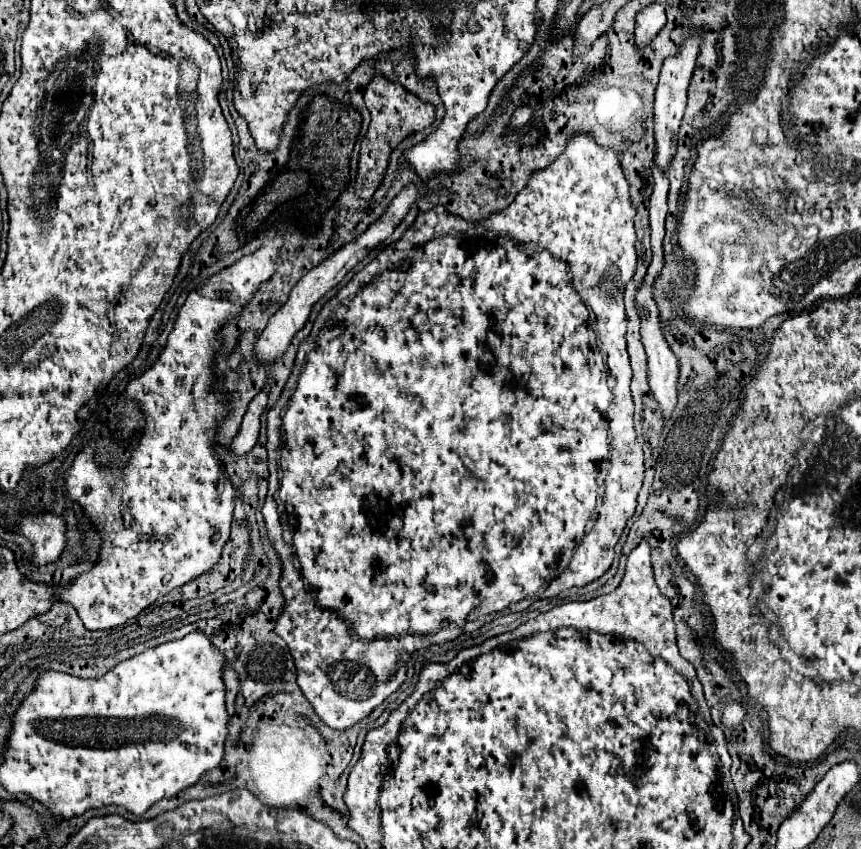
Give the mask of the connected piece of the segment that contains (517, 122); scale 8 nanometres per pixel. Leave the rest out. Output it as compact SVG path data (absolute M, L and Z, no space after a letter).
M524 106L524 108L520 108L520 110L514 112L510 126L512 126L512 128L520 128L520 126L524 126L530 118L532 118L532 110L530 110L528 106Z

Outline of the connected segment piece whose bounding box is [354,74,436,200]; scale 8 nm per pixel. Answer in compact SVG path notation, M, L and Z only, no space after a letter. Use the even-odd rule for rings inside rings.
M376 74L372 78L372 82L368 84L368 88L364 92L364 102L372 114L372 122L370 122L370 128L368 128L362 144L360 144L360 160L358 160L358 174L356 174L356 182L354 182L354 192L362 200L372 200L376 188L382 184L382 180L386 176L392 150L400 142L404 142L408 136L428 128L436 118L436 108L428 102L420 102L418 96L406 92L404 88L390 88L388 78L384 78L382 74Z

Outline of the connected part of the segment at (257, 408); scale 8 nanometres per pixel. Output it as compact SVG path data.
M268 386L250 402L246 414L244 414L244 420L242 420L242 426L240 426L240 432L236 434L234 442L232 442L232 450L234 454L246 454L250 452L256 442L258 442L258 432L260 432L260 416L266 408L266 400L268 400Z

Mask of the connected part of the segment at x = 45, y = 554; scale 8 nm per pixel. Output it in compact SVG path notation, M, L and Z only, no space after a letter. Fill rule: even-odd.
M36 512L30 516L22 514L18 530L34 544L34 556L32 556L34 564L42 566L48 562L56 562L60 558L66 544L64 536L66 524L62 516L36 514Z

